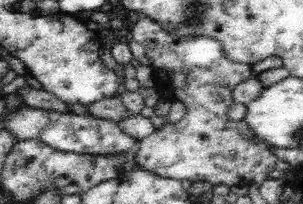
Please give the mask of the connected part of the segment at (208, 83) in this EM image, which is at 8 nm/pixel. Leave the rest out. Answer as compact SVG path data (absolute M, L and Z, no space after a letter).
M142 16L136 20L131 36L146 47L146 52L154 60L152 76L159 99L170 103L181 101L188 107L182 119L165 121L140 140L137 163L160 177L204 182L212 187L251 181L260 185L278 159L268 151L268 143L257 139L240 120L231 121L226 114L226 108L233 101L231 89L239 81L254 75L251 65L226 59L219 42L211 37L175 39L152 19Z

